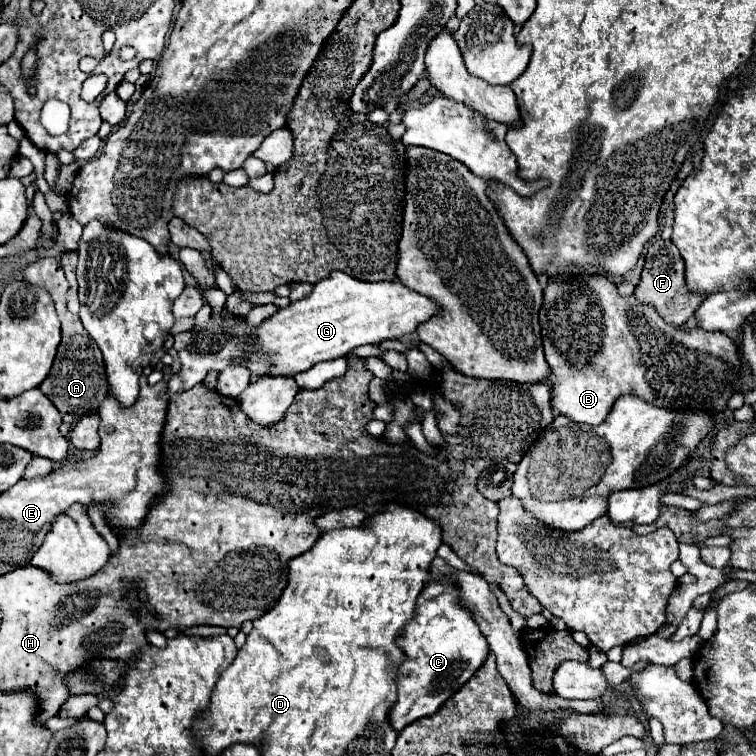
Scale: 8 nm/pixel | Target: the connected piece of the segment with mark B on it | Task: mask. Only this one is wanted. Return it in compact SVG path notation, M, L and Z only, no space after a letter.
M564 274L562 278L550 278L544 288L540 326L544 354L552 368L552 406L576 422L590 426L604 422L622 394L640 396L660 408L696 408L718 414L726 410L728 398L742 390L740 354L726 334L670 326L654 306L640 302L634 294L620 296L616 284L606 274Z

